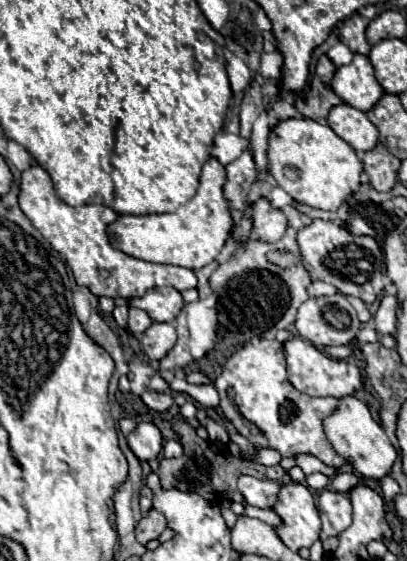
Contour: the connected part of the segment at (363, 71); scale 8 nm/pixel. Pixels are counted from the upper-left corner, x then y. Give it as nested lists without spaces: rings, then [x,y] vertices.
[[[355,55],[349,65],[337,69],[333,79],[333,91],[351,107],[359,111],[371,111],[383,97],[383,87],[375,79],[369,57]]]

